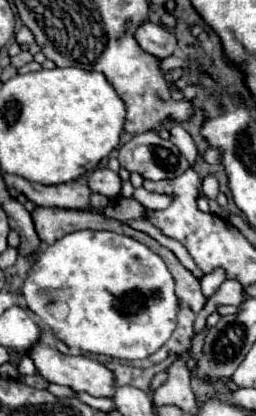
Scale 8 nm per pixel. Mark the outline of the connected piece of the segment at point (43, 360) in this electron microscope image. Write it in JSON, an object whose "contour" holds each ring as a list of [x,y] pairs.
{"contour":[[[41,331],[41,335],[39,335],[39,341],[29,349],[29,353],[27,353],[31,359],[33,359],[33,363],[35,363],[35,367],[37,367],[37,371],[49,381],[49,383],[57,383],[57,385],[67,385],[67,387],[71,387],[73,391],[87,391],[87,393],[91,393],[91,395],[95,395],[95,397],[111,397],[113,395],[113,373],[107,369],[107,367],[103,367],[101,363],[97,363],[97,361],[93,361],[93,359],[89,359],[89,357],[85,357],[85,355],[77,355],[77,357],[73,357],[73,355],[63,355],[57,347],[55,347],[55,335],[51,333],[51,331]]]}

